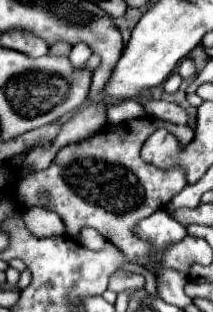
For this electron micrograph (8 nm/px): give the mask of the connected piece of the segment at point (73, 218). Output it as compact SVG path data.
M139 118L125 122L125 128L103 128L93 138L63 146L49 168L25 176L25 180L21 180L17 186L17 196L23 204L27 202L29 206L37 206L37 194L49 192L49 208L61 214L67 236L73 238L81 228L91 226L107 242L115 244L129 260L149 258L153 254L153 246L137 238L133 234L133 228L139 220L169 204L171 198L179 194L183 186L187 186L187 178L181 166L161 170L153 164L143 162L139 156L145 138L149 138L159 128L167 128L181 146L189 144L193 138L193 130L189 126L175 126L157 118Z

